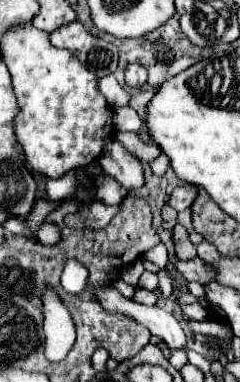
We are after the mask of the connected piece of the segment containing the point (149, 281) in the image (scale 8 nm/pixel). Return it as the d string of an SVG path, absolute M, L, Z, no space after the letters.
M145 271L145 273L141 275L141 279L139 279L139 285L141 285L143 289L147 289L147 291L159 293L159 277L157 277L155 273L149 273L149 271Z

